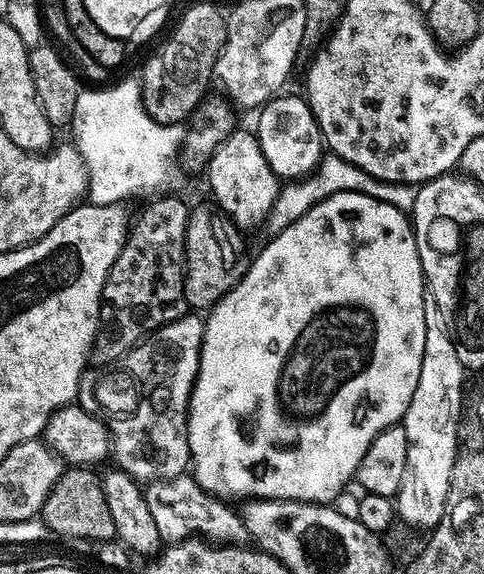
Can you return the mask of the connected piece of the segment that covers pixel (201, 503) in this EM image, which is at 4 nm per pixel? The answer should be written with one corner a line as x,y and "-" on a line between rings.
183,475
167,481
152,481
145,486
148,512
160,530
163,542
184,541
197,535
211,543
240,545
247,540
246,528
233,504
205,493
193,476

